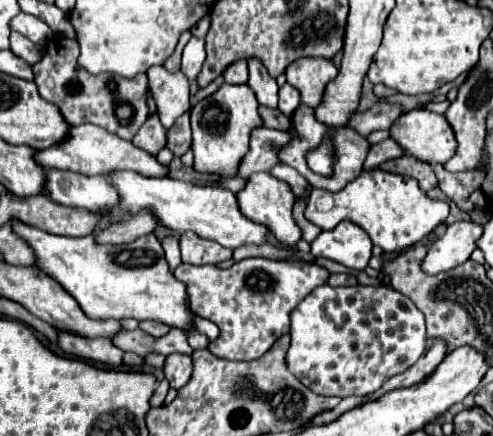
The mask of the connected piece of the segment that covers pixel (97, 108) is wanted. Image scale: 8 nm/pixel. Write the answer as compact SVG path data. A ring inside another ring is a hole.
M54 37L46 45L42 59L36 65L32 65L32 71L36 75L34 83L38 85L40 95L46 101L54 103L70 125L92 123L92 125L98 125L98 127L130 141L148 117L148 97L146 97L148 79L146 79L146 75L142 73L130 81L126 81L124 77L114 77L110 73L90 75L90 73L86 73L86 69L82 69L76 63L76 59L78 59L76 39Z

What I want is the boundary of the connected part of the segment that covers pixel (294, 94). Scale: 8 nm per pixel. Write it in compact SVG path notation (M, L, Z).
M284 83L284 85L280 87L280 101L278 101L278 109L290 117L290 113L292 113L298 105L300 105L300 93L298 93L292 85Z

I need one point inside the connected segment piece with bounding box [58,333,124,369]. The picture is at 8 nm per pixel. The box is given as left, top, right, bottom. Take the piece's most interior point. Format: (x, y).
(98, 351)

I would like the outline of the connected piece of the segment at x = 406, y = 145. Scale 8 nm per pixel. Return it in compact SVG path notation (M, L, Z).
M412 109L408 113L402 113L390 127L390 139L394 139L404 153L410 153L430 165L446 163L454 155L454 149L456 149L454 131L450 129L448 121L442 115L436 115L426 109Z

